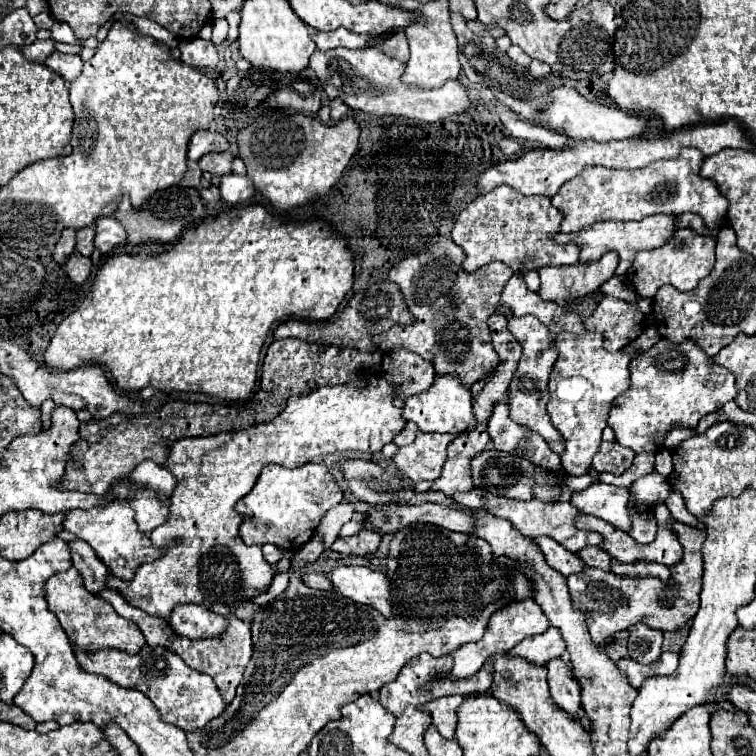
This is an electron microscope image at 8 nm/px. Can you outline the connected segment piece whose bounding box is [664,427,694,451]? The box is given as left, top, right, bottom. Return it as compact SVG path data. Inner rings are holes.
M674 427L672 431L668 431L668 435L666 435L666 439L664 439L664 447L670 449L670 451L674 451L684 439L688 439L688 437L692 437L692 435L694 435L692 429L686 429L686 427Z

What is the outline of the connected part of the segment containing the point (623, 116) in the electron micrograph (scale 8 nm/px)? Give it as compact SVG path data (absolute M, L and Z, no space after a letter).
M558 87L552 91L552 103L538 113L534 121L528 121L532 125L540 125L546 129L564 129L568 137L572 139L594 139L594 141L614 141L614 139L628 139L636 137L646 129L646 117L644 115L630 115L622 111L620 107L608 107L602 103L594 103L584 99L576 89L572 87Z

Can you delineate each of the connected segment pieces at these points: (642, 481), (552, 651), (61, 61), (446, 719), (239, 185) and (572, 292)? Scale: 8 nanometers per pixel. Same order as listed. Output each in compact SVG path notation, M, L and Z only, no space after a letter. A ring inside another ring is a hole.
M654 471L650 475L640 477L628 491L636 497L636 501L640 501L648 509L652 509L656 503L666 501L666 497L670 495L670 485L668 485L666 477L662 477Z
M550 627L542 635L528 637L520 641L512 651L508 651L508 655L520 655L534 665L546 665L550 659L562 657L564 653L566 653L566 645L560 631L556 631L556 627Z
M54 51L44 63L46 63L46 67L56 71L66 81L74 81L80 75L80 71L82 71L80 55L66 55L66 53Z
M452 695L452 697L440 697L440 699L434 699L434 701L430 701L430 703L424 703L424 709L430 713L434 727L436 727L436 729L440 731L440 735L446 737L446 739L452 739L452 737L454 737L456 723L458 723L456 709L458 709L458 705L460 705L462 701L464 701L464 697Z
M228 173L220 177L220 195L226 203L236 205L236 203L244 203L254 195L254 185L246 175L236 175L236 173Z
M614 251L602 255L592 263L576 263L564 267L544 265L538 269L540 273L540 291L538 295L548 301L570 299L570 297L588 297L598 291L602 283L606 283L618 265L618 255Z

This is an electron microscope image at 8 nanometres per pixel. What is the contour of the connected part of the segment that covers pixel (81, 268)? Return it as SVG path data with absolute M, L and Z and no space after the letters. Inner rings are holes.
M74 251L70 255L70 259L64 263L62 269L70 277L72 283L84 283L86 277L90 275L90 271L92 271L92 261L88 257L80 255L78 251Z

